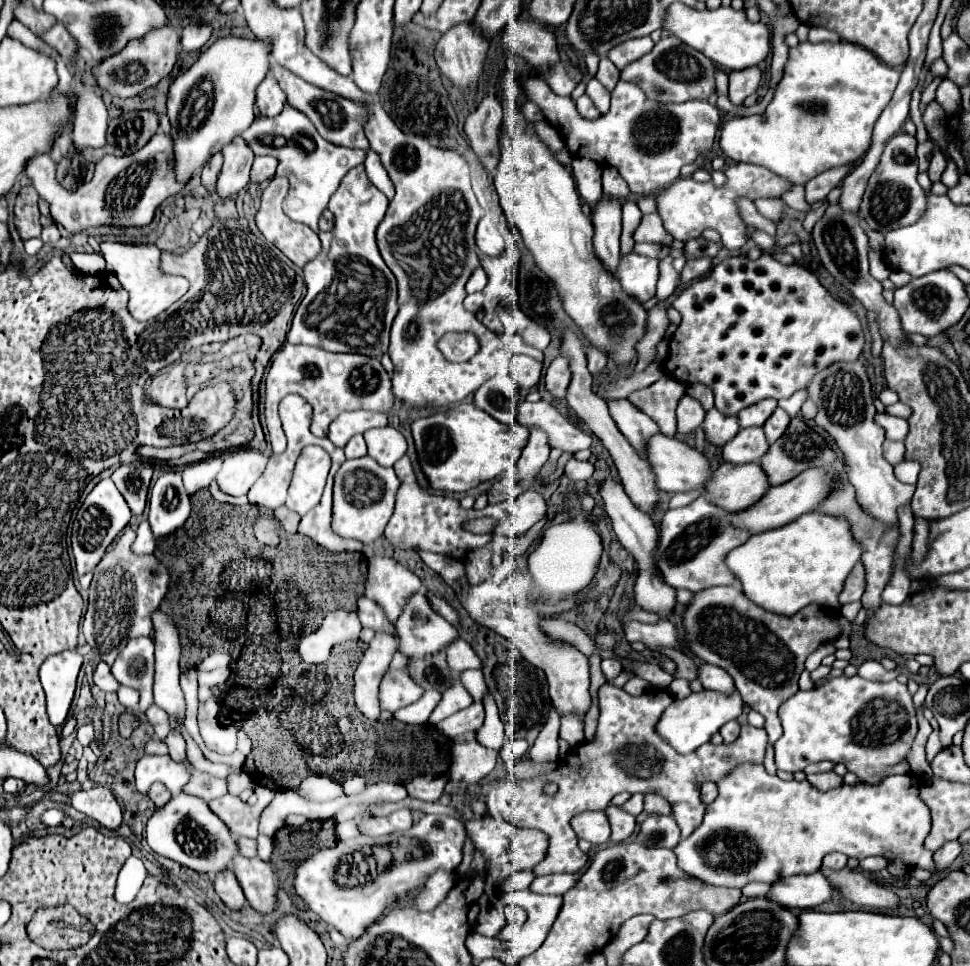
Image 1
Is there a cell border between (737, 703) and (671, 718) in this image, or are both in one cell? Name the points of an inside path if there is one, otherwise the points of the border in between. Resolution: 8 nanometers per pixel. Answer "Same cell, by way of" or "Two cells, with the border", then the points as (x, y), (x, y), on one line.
Same cell, by way of (711, 708), (673, 720)

